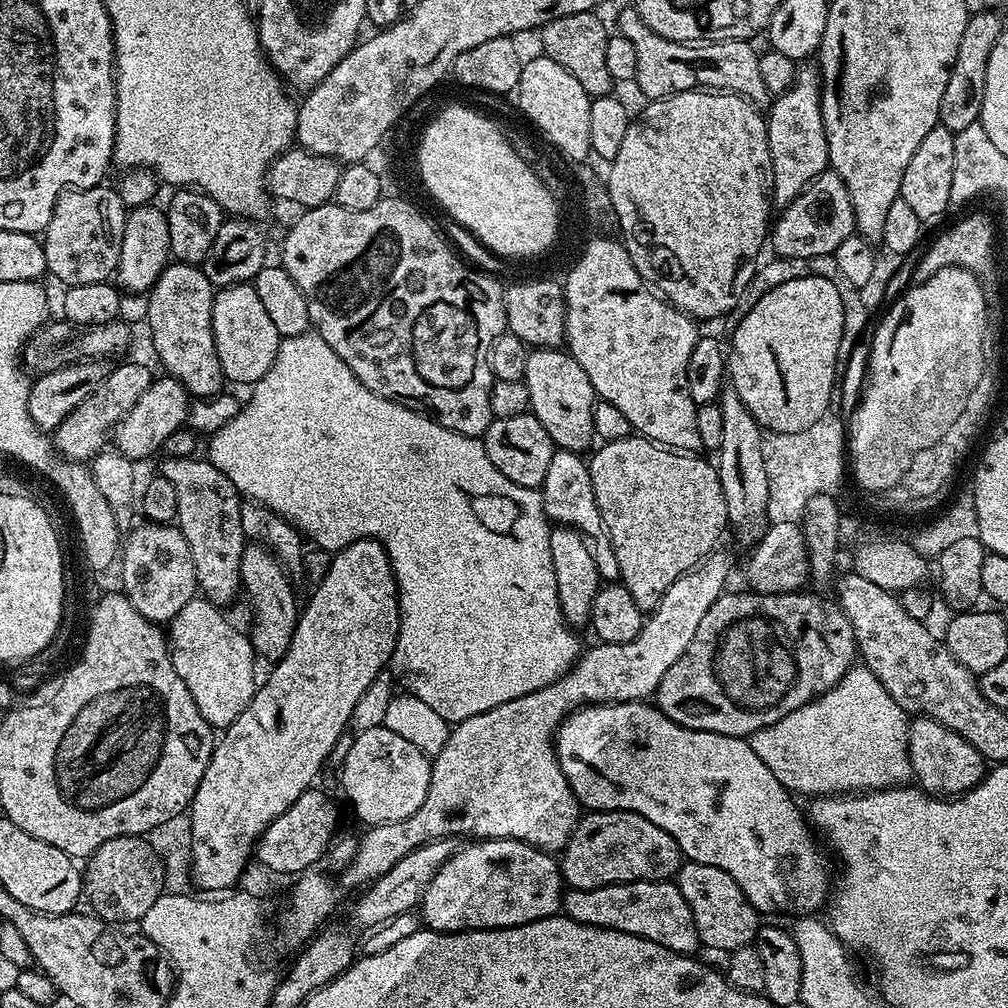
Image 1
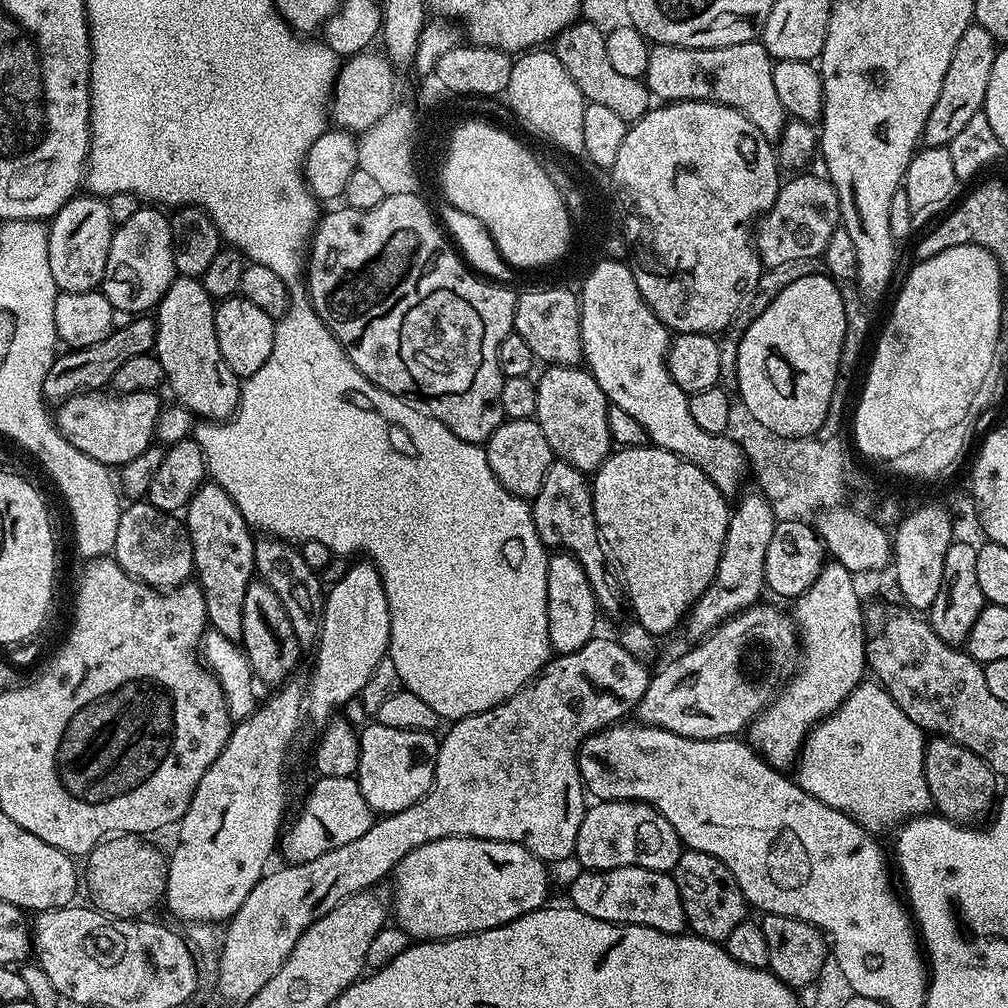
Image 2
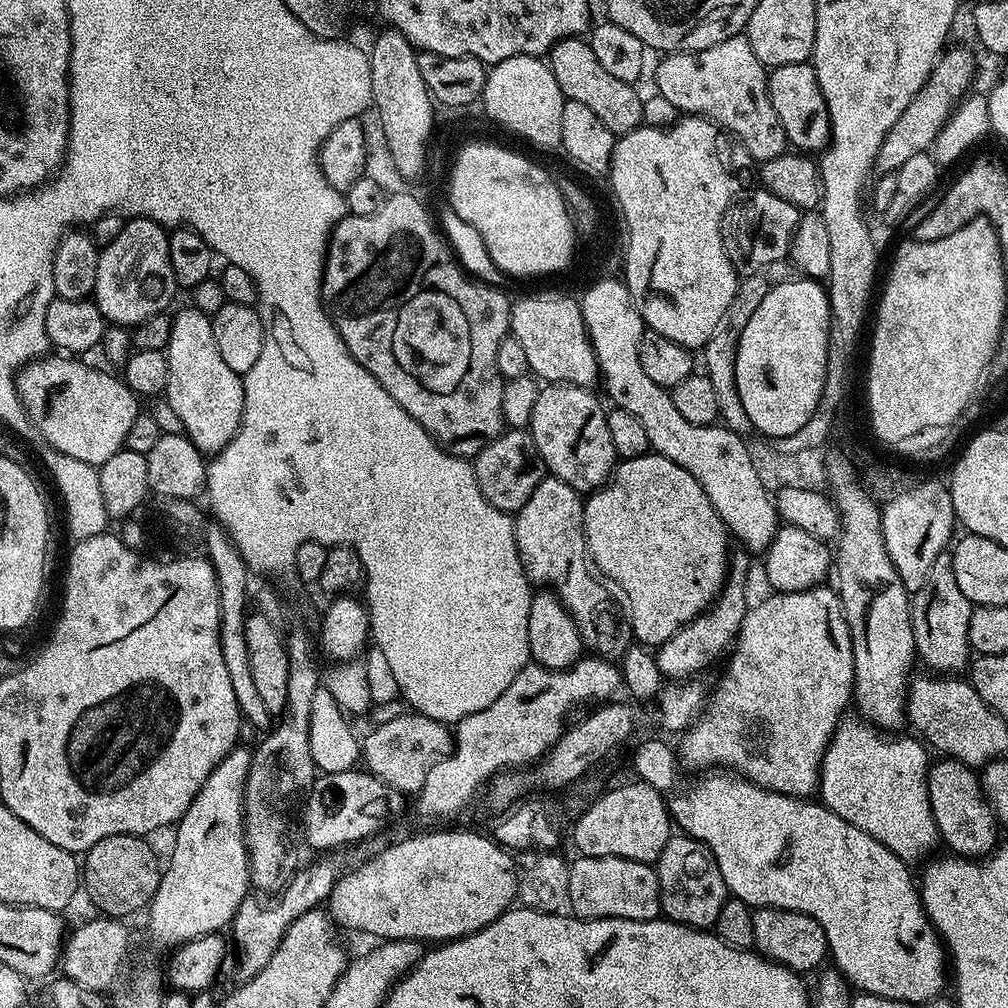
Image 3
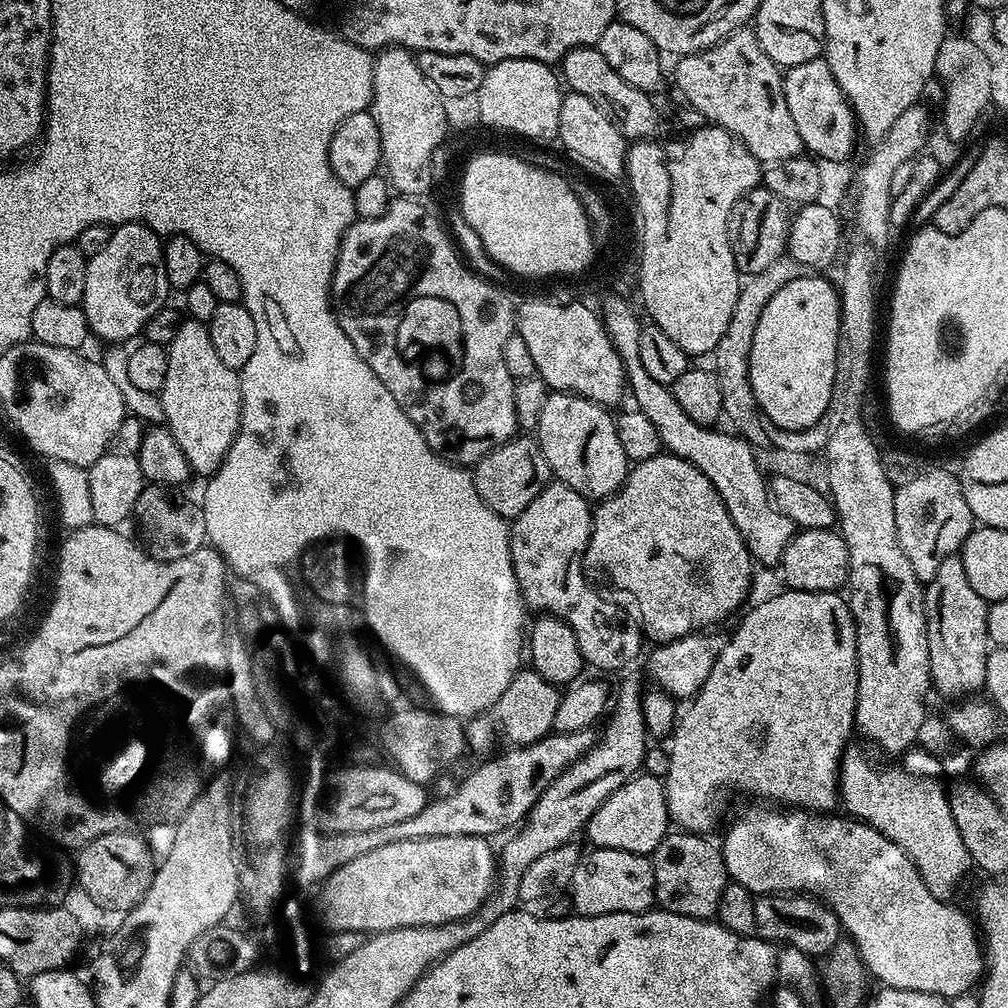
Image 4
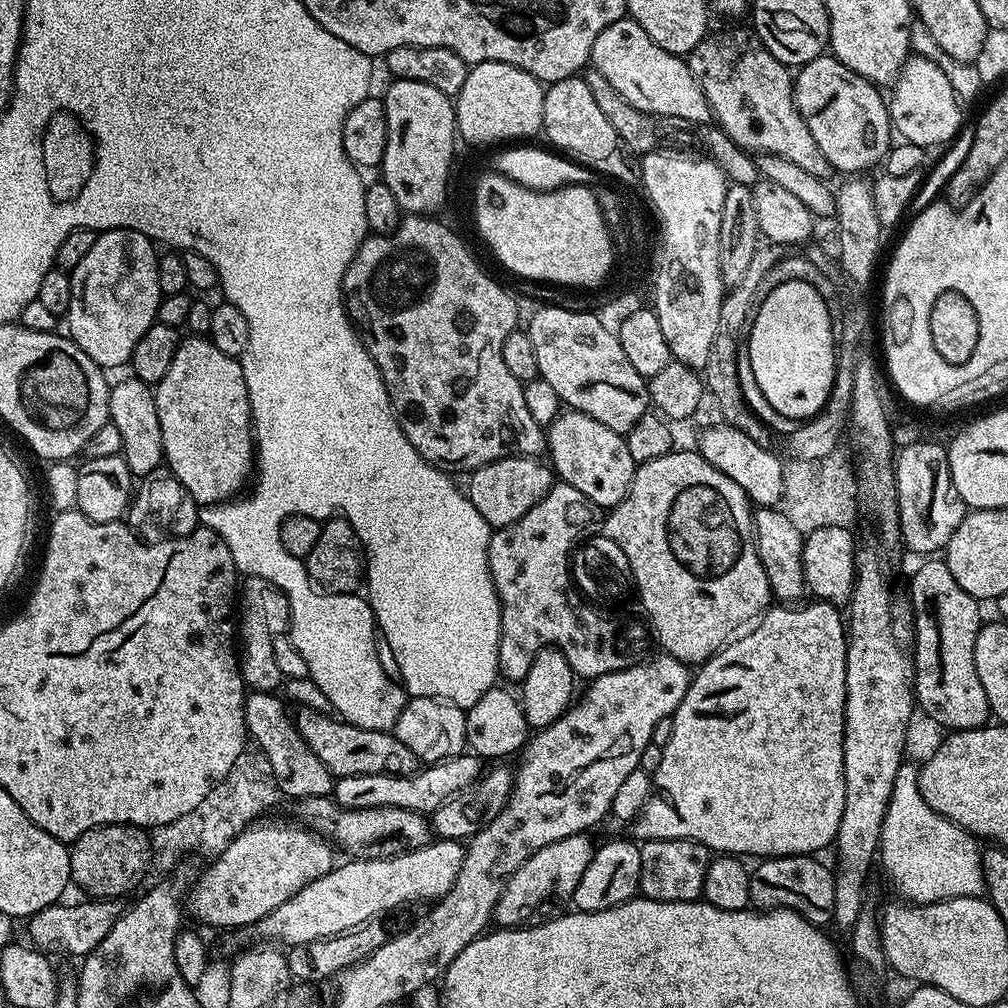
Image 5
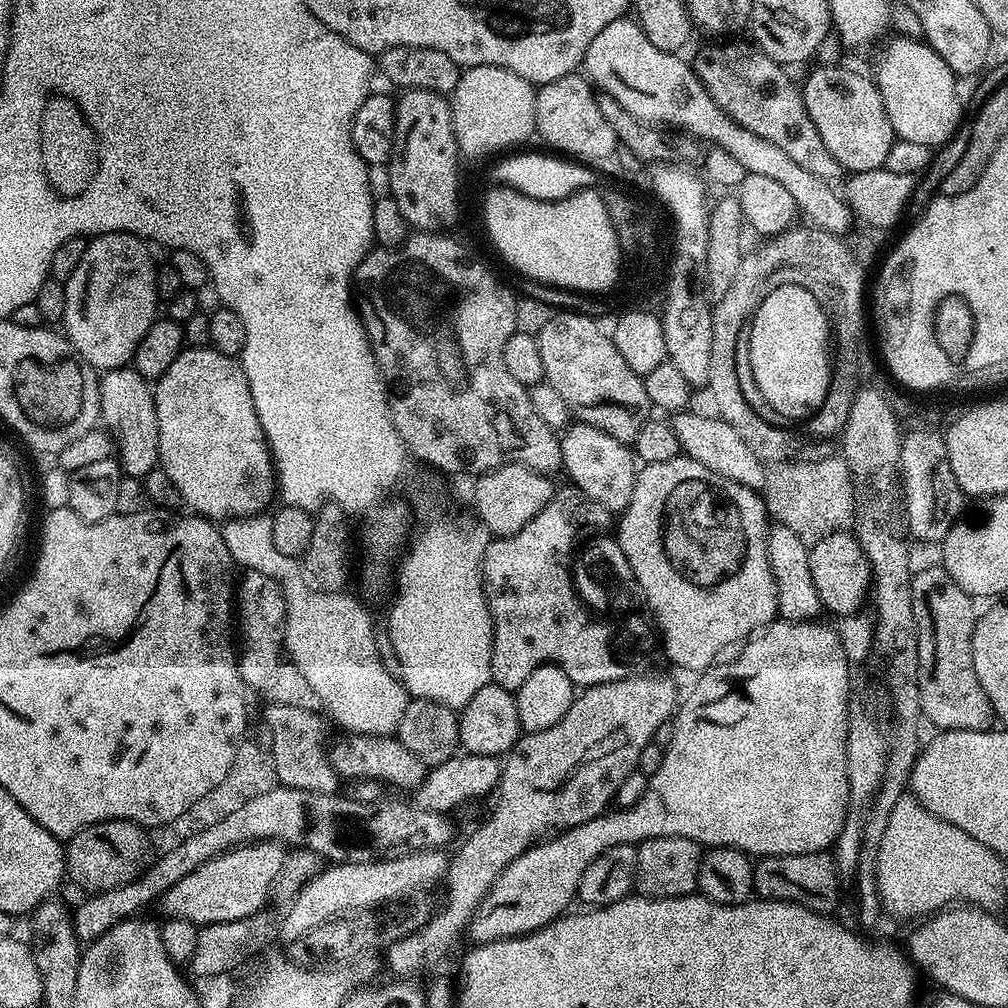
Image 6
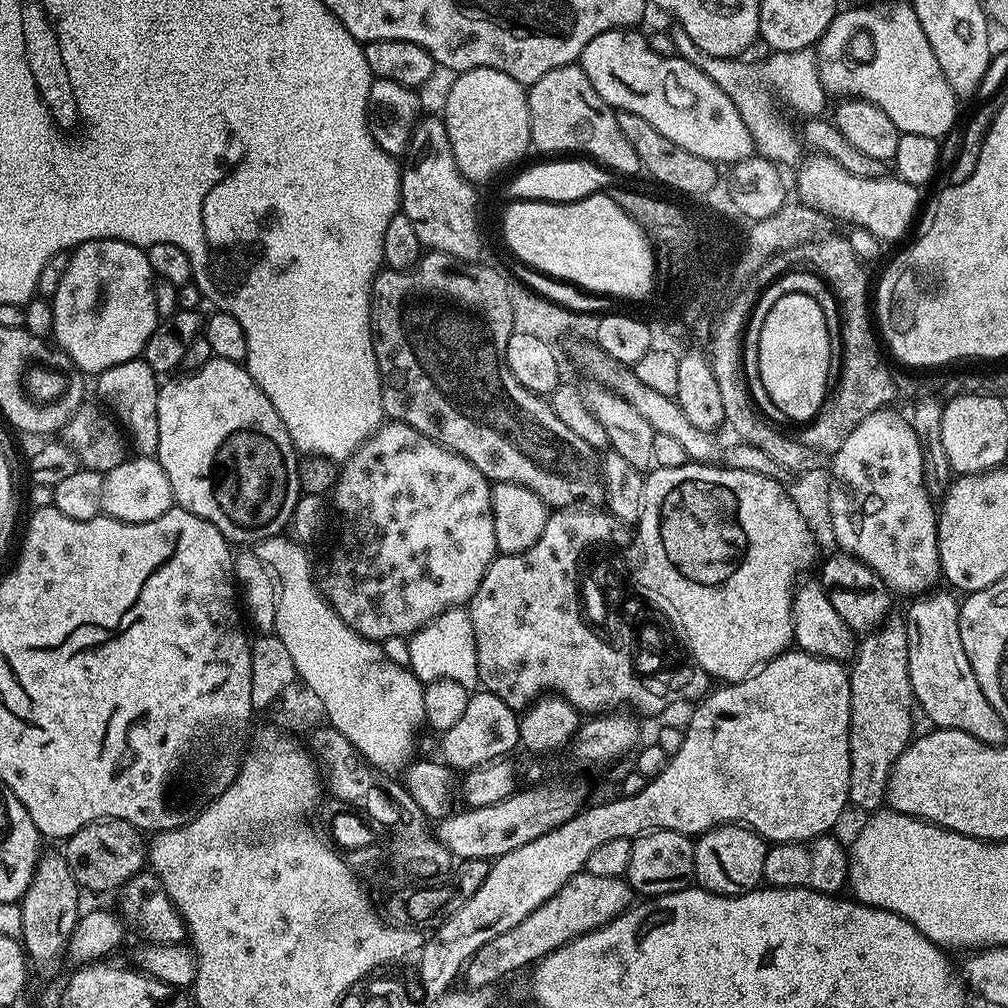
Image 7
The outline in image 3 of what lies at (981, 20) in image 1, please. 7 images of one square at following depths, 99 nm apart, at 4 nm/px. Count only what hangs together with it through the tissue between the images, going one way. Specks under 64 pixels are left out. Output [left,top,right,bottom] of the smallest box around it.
[879,47,978,170]

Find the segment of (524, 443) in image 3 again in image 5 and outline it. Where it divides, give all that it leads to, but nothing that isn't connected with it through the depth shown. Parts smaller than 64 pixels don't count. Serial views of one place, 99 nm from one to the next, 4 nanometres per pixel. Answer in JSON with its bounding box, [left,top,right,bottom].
[466,454,554,529]

